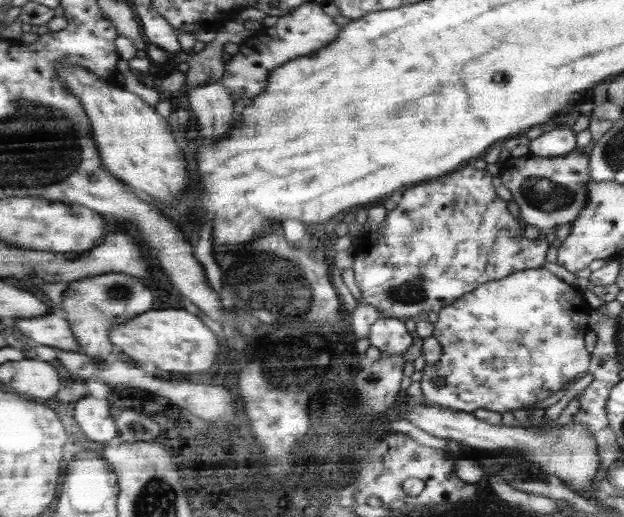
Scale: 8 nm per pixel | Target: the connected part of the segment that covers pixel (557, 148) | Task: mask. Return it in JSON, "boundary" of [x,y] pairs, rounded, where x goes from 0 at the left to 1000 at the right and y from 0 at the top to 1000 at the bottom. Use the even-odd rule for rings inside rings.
{"boundary":[[[894,242],[849,275],[851,296],[872,306],[905,302],[921,286],[923,255],[918,248],[899,248]]]}

